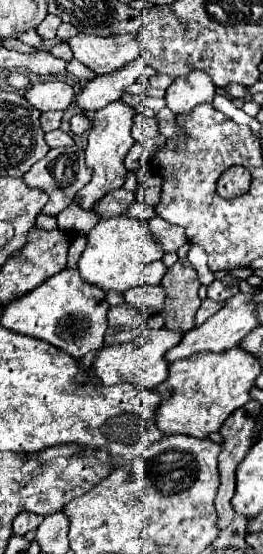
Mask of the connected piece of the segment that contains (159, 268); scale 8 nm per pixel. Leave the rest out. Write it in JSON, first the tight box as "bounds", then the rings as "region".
{"bounds":[144,261,166,285],"region":[[[154,261],[154,263],[150,263],[150,265],[144,267],[144,275],[146,275],[144,283],[148,283],[148,285],[160,285],[164,273],[166,273],[166,265],[162,261]]]}

